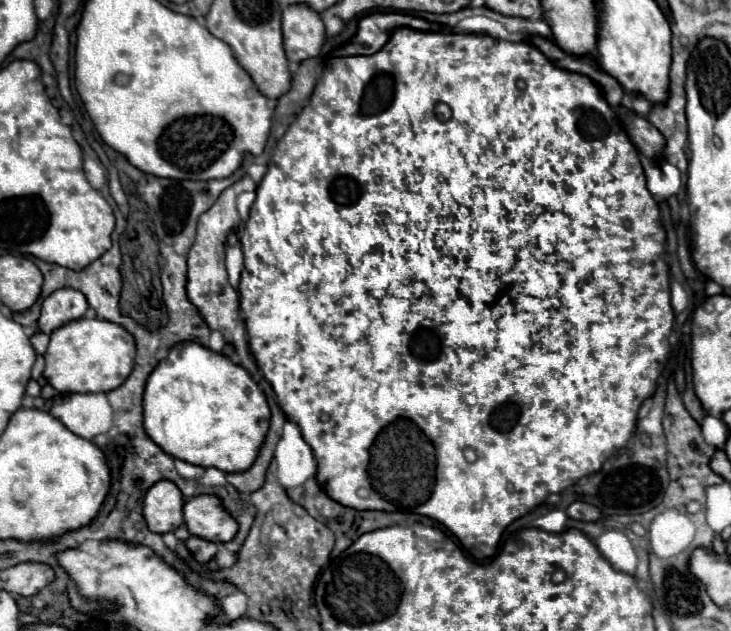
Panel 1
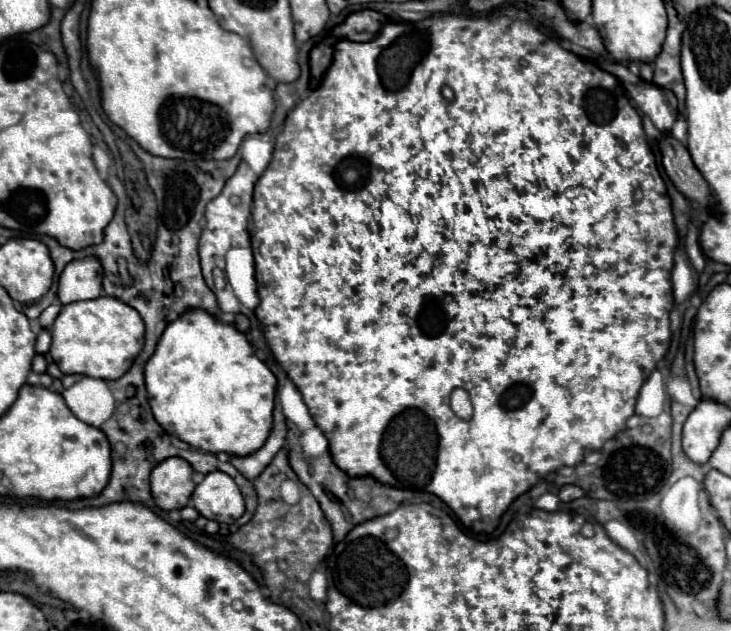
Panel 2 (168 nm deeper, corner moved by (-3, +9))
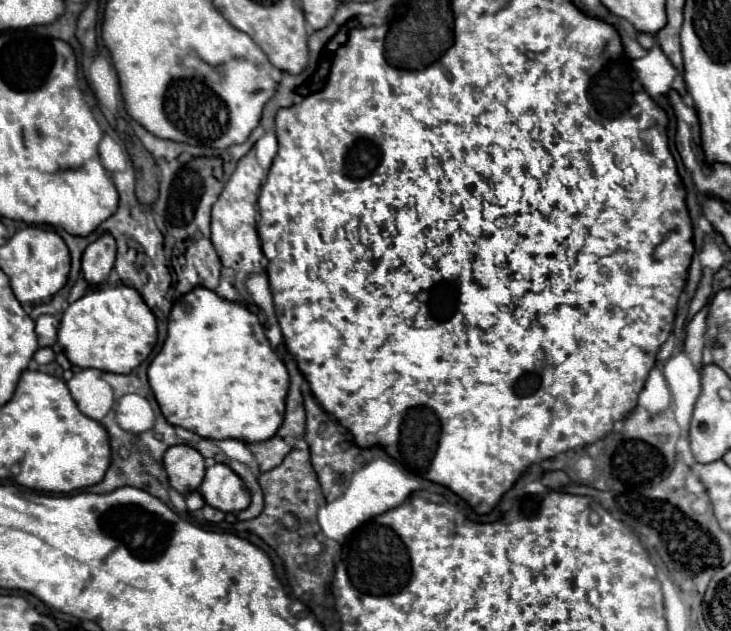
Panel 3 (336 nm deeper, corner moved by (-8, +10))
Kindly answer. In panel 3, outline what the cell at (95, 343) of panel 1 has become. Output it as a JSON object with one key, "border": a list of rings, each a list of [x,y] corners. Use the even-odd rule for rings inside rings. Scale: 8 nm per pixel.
{"border":[[[104,286],[86,292],[80,300],[66,308],[60,320],[58,344],[74,366],[96,368],[112,374],[128,374],[148,358],[156,342],[156,334],[156,318],[134,288]]]}

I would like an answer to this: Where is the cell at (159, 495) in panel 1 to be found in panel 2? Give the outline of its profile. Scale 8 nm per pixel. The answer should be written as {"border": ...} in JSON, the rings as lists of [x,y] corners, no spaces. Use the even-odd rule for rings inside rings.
{"border":[[[181,457],[163,459],[151,473],[151,493],[155,503],[165,509],[183,509],[193,495],[193,467]]]}

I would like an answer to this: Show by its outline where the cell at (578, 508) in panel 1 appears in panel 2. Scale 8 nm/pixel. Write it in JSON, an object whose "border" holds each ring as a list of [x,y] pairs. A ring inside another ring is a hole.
{"border":[[[563,485],[563,487],[559,489],[559,493],[557,493],[557,497],[559,497],[563,503],[569,503],[569,501],[579,499],[579,497],[583,497],[583,495],[585,495],[585,491],[583,491],[581,487],[577,487],[577,485]]]}

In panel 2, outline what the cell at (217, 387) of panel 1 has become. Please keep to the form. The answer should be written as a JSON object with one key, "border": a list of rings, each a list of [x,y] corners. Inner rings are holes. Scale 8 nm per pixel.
{"border":[[[203,309],[185,311],[163,331],[153,357],[145,365],[145,385],[151,411],[159,425],[181,441],[207,451],[229,455],[251,455],[269,437],[273,425],[273,405],[277,379],[271,369],[255,355],[247,335],[233,323],[223,323]]]}

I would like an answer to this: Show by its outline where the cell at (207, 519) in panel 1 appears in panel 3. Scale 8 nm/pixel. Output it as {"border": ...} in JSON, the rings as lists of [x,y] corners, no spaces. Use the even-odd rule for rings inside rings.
{"border":[[[214,464],[206,468],[206,476],[198,492],[202,494],[208,506],[222,510],[222,512],[238,514],[246,510],[250,504],[248,488],[238,478],[238,474],[226,464]]]}

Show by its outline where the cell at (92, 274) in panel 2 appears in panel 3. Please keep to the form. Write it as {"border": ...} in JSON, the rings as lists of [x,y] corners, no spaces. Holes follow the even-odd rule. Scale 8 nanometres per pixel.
{"border":[[[104,234],[96,242],[92,242],[82,254],[84,280],[90,286],[102,284],[114,266],[114,256],[116,256],[116,242],[110,234]]]}

